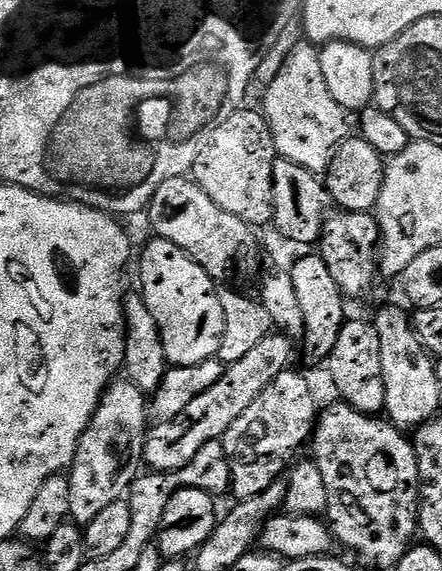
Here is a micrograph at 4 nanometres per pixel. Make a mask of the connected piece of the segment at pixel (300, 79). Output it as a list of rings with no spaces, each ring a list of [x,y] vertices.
[[[300,41],[284,57],[279,72],[272,77],[261,110],[267,118],[275,145],[293,143],[293,147],[287,151],[295,151],[297,155],[290,155],[288,160],[293,161],[293,165],[301,165],[301,169],[323,173],[326,172],[339,142],[348,138],[349,115],[341,105],[333,101],[333,97],[329,97],[325,76],[321,73],[319,52],[320,48],[316,44]]]

